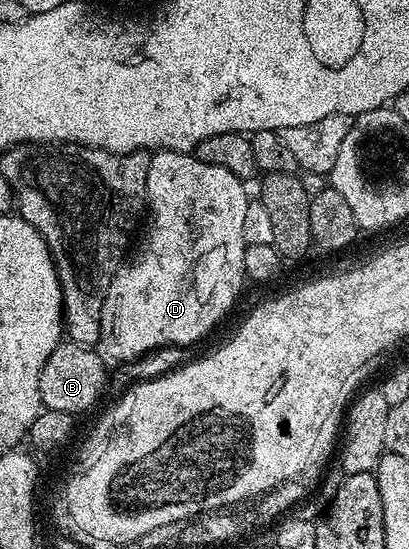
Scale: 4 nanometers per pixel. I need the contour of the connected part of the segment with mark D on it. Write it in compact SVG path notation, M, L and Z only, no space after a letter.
M158 150L151 157L151 168L147 168L145 196L147 218L149 214L145 243L134 258L132 255L117 269L103 300L99 346L110 359L118 358L121 364L161 347L189 348L236 304L241 285L247 282L243 268L243 215L249 199L244 195L242 179L231 176L227 168L203 164L196 153Z

